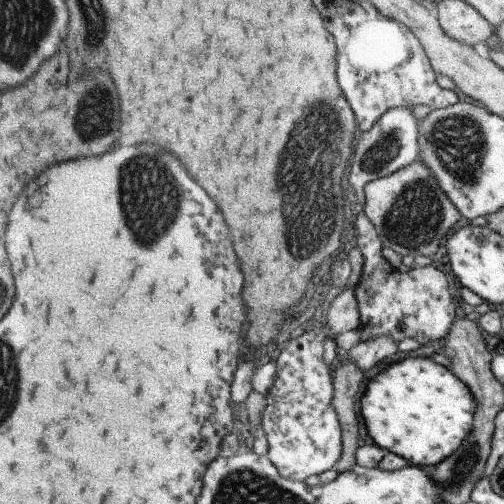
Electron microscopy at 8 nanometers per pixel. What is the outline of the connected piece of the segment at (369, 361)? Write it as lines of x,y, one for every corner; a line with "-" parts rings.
379,336
362,341
349,350
349,359
366,372
398,351
398,343
391,336

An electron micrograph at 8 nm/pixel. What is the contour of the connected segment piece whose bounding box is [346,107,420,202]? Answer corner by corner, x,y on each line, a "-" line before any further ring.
392,107
364,131
360,137
359,148
351,166
351,175
346,177
346,186
350,186
353,199
363,202
365,187
373,180
390,176
397,170
406,168
419,158
419,126
413,107

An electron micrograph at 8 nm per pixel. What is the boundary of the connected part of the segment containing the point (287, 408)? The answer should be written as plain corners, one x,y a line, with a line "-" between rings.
324,331
290,334
278,359
279,375
267,397
262,426
270,442
269,457
282,476
304,483
310,476
320,476
342,458
342,441
337,412
332,408
332,376
324,362

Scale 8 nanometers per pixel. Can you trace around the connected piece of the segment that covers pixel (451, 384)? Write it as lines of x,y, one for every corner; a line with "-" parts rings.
431,357
404,358
378,373
360,400
365,427
380,448
405,458
414,467
434,466
448,458
463,443
472,428
475,398
460,378

